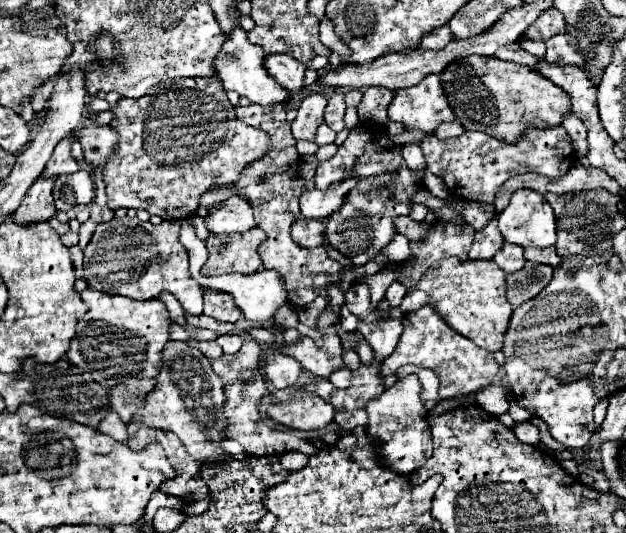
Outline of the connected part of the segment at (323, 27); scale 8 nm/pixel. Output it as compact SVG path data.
M320 22L320 40L338 56L346 56L346 46L342 46L342 42L338 40L338 36L334 34L334 30L330 28L330 22Z

